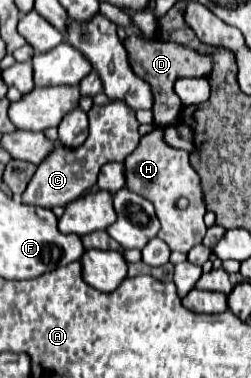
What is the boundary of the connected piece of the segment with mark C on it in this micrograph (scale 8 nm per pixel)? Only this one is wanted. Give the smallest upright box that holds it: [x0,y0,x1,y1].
[22,100,138,208]

